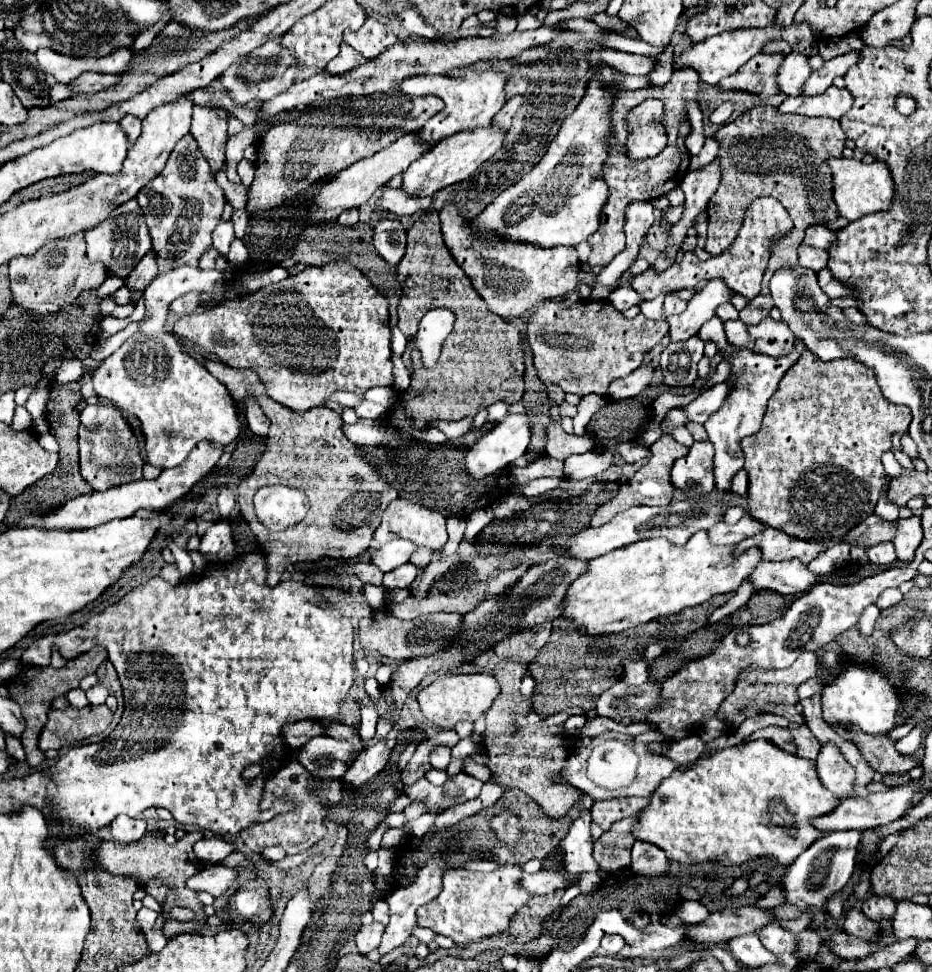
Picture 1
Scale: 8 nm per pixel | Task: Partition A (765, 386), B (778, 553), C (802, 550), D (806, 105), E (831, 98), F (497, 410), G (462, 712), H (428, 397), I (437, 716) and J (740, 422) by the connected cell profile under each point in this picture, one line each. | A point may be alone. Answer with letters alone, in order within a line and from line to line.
A J
B C
D E
F
G I
H

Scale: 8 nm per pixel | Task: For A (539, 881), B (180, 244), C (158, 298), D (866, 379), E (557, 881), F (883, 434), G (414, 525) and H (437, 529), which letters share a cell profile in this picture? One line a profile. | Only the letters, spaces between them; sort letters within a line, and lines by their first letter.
A E
B
C
D F
G H

